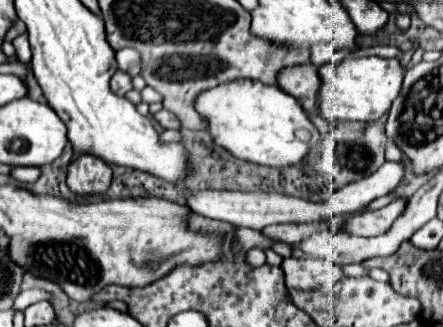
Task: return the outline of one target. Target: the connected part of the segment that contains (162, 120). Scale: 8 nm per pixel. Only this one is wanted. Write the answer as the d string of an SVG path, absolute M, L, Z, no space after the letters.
M160 110L160 112L156 112L154 118L158 120L158 124L160 124L162 128L172 128L172 130L178 130L178 128L180 128L178 120L176 120L168 110Z

